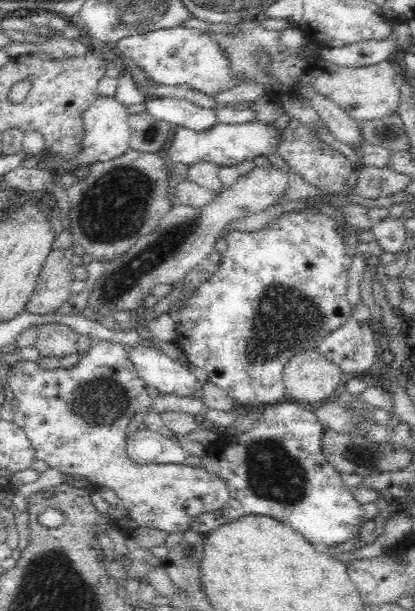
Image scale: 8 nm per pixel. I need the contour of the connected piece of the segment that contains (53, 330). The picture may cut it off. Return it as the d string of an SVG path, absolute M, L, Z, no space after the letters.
M61 323L40 325L34 346L41 357L59 357L60 359L75 352L80 334L73 328Z

